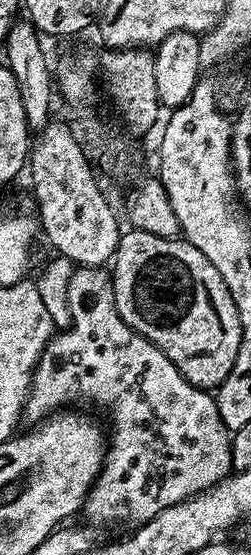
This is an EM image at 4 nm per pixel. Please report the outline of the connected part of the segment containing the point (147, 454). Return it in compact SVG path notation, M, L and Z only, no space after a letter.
M82 265L74 268L70 276L69 286L67 287L66 299L69 303L71 323L68 329L54 332L42 351L42 355L33 369L28 397L24 401L23 417L25 421L26 419L29 420L29 423L36 423L46 415L52 414L62 407L72 406L69 404L72 401L79 400L80 397L90 397L91 400L98 401L99 404L106 405L109 408L109 417L113 420L113 434L112 431L108 434L105 462L101 464L97 480L93 482L93 486L91 486L89 493L85 496L83 516L85 515L86 519L93 525L109 525L112 521L130 521L133 527L140 527L146 525L151 519L155 519L167 507L177 505L180 501L188 501L190 497L195 497L197 494L205 492L206 489L210 489L213 485L218 485L220 481L224 481L226 477L230 476L234 472L233 460L231 459L231 431L225 426L223 419L219 415L214 394L195 388L178 371L175 363L171 363L171 359L167 359L167 355L163 355L163 351L158 345L154 345L153 342L148 341L143 335L139 335L121 318L119 311L115 307L115 291L113 290L113 278L110 270L105 267L94 267L91 265Z

